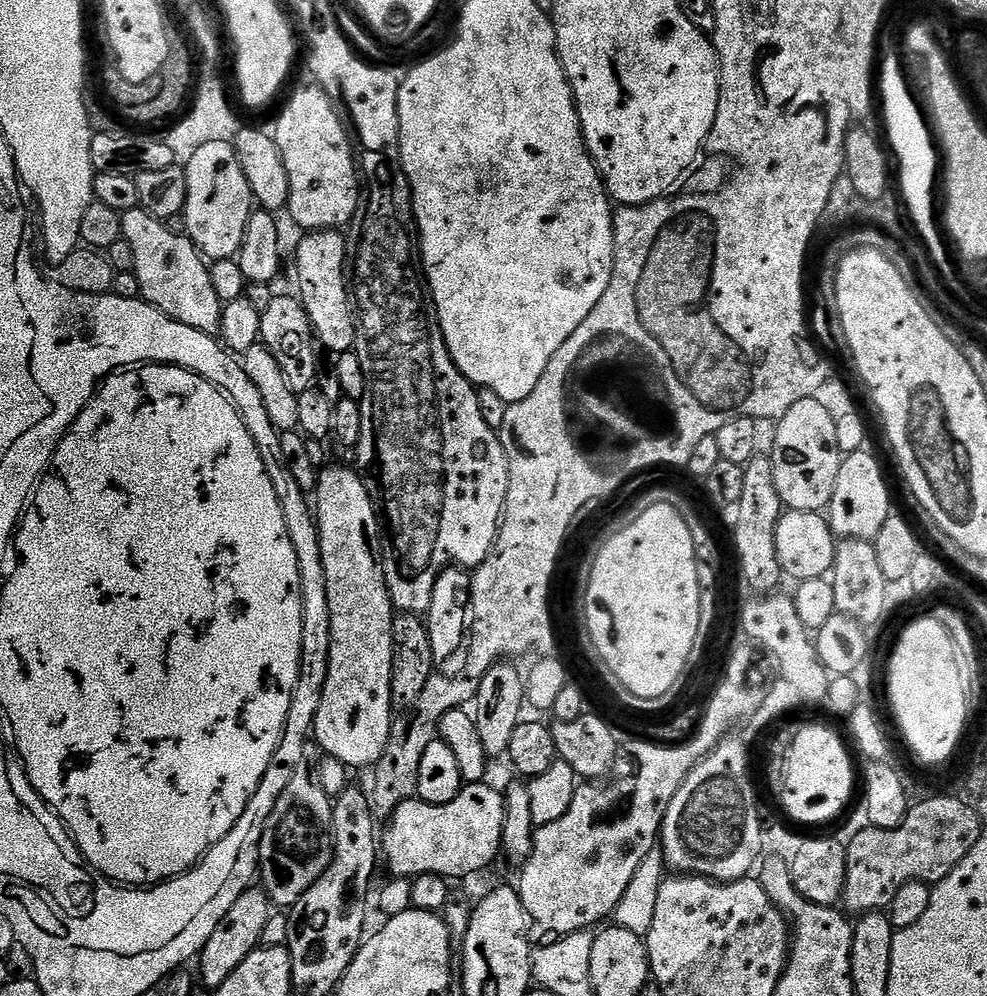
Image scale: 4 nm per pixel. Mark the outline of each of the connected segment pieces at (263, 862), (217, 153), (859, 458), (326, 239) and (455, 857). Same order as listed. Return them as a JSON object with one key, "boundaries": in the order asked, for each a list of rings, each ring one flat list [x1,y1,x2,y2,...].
{"boundaries":[[[309,742,306,751,302,753,302,762,298,770,294,770,294,778,290,778,290,786,282,790,282,798,274,806,270,818,264,827,262,842,260,843,260,867,258,880,268,895,268,899,280,910,291,909,293,904,299,902,302,894,322,878,322,874,330,866,334,855,332,850,332,805,333,797,326,794,322,787,322,774,320,773,321,751,319,744]],[[206,142,206,146,198,146,198,150,187,157,185,174,189,194,182,211,182,228,188,239,209,261,239,257,254,201,235,147,229,142]],[[868,450,847,453,840,461,838,482,834,482,834,494,826,509,832,535,840,540,875,541,878,530,886,526,893,512,892,496,888,493,888,484,884,481,879,462]],[[308,230,303,233,300,245,296,248,296,280,300,283,298,299,304,305,312,323,313,333,319,347,331,354,351,352,356,346,356,326,354,323,354,304,350,299,350,281,344,270,348,242,340,230]],[[488,782,465,784,460,793,445,804,425,804,419,798,407,800,393,808,387,820,388,825,382,828,382,860,388,863,393,877,415,878,422,874,438,874,445,878,463,878,475,872,484,872,487,864,502,852,504,798,501,789,491,788]]]}

